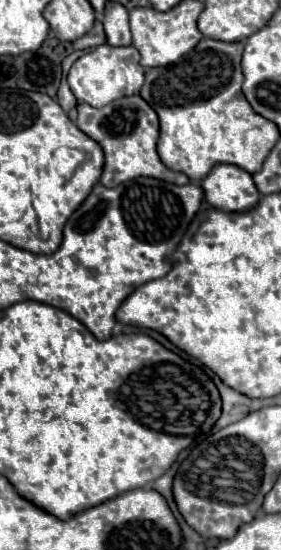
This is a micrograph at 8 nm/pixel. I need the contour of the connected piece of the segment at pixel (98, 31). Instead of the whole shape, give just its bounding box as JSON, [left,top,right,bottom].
[72,21,106,51]

